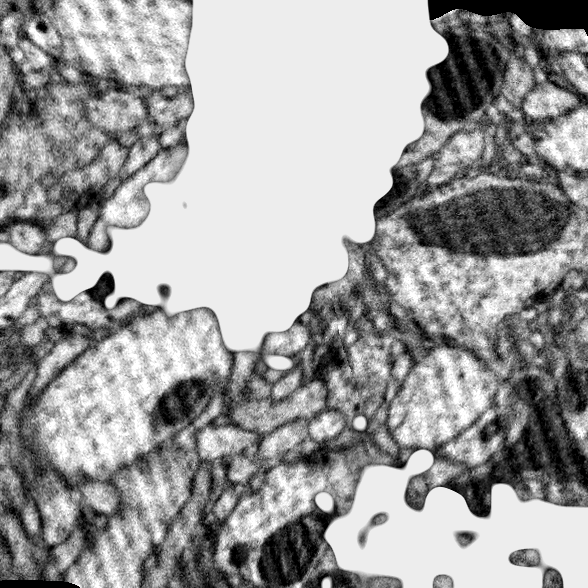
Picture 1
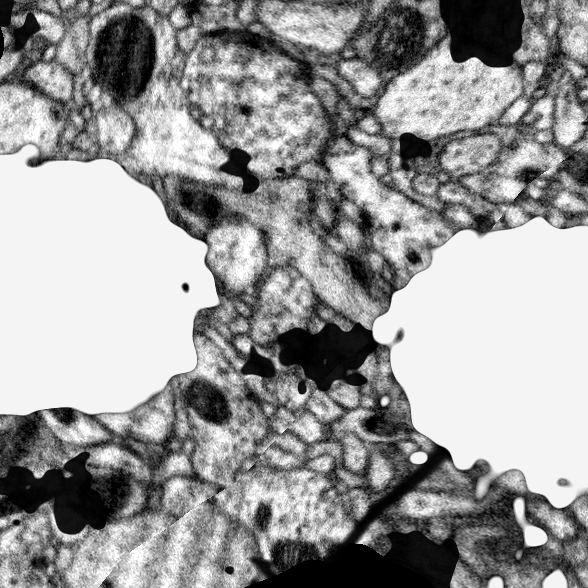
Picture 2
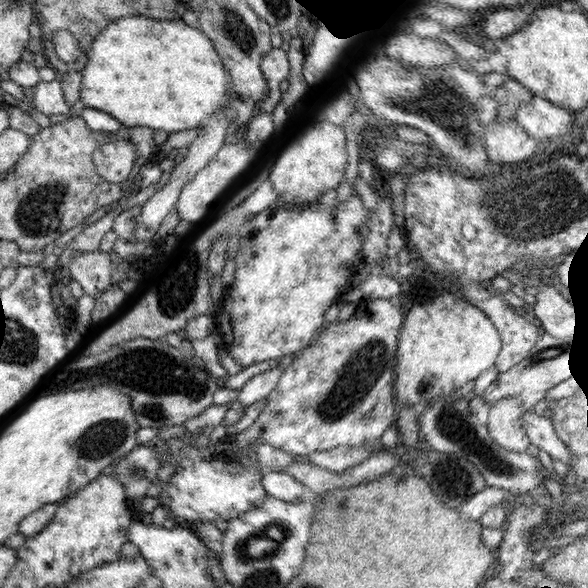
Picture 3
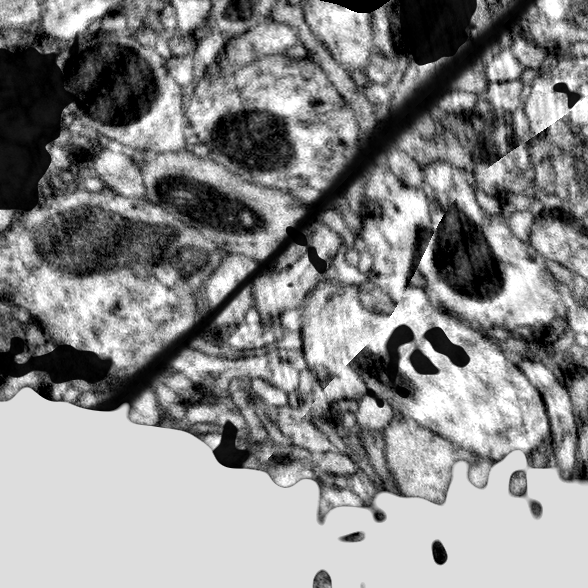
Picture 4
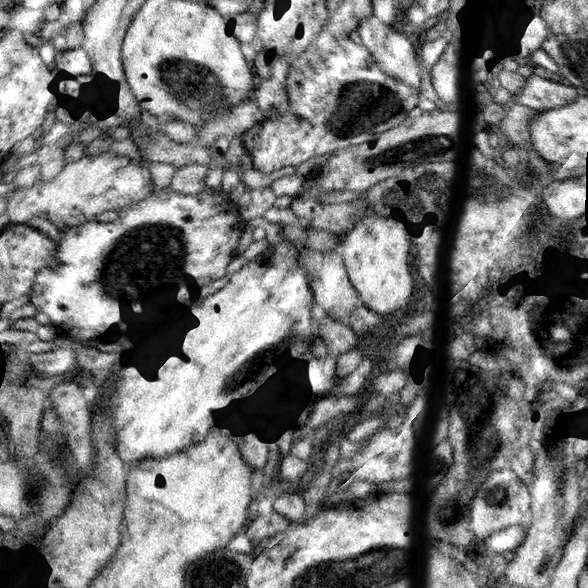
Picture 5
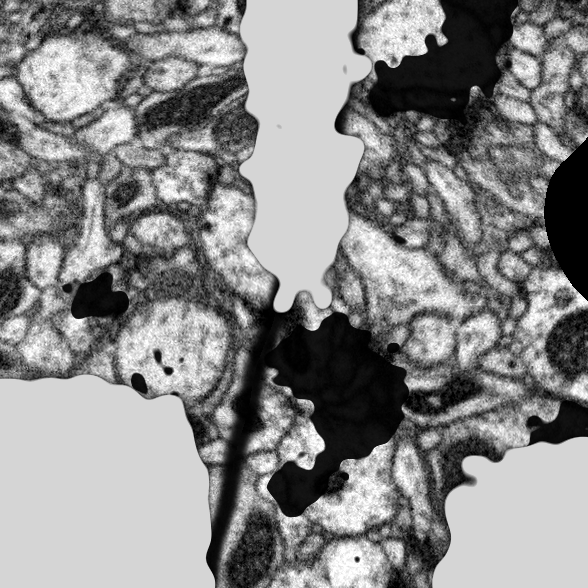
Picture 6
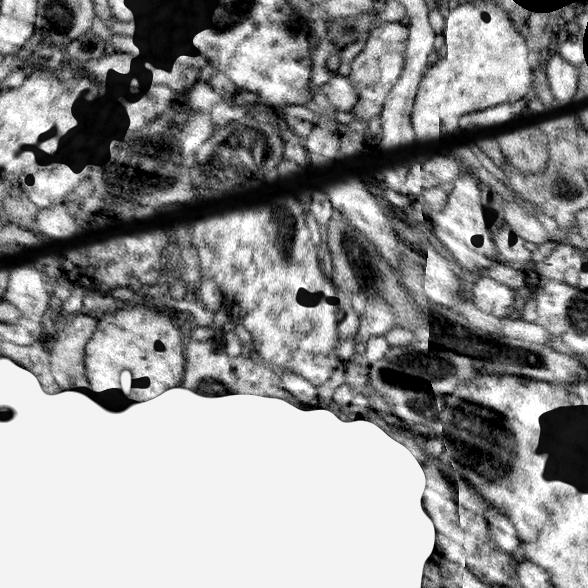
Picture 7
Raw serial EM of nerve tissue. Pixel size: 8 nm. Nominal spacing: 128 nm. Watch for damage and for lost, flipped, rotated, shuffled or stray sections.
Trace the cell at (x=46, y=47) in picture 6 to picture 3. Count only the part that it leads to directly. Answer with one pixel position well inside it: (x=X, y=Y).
(x=558, y=53)

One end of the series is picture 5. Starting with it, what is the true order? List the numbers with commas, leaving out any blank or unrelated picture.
5, 4, 1, 2, 3, 7, 6

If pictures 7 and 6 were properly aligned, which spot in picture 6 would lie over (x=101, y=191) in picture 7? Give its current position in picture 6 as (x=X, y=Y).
(x=134, y=147)

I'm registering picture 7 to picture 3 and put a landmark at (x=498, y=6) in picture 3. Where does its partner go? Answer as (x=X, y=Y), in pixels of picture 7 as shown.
(x=77, y=84)

